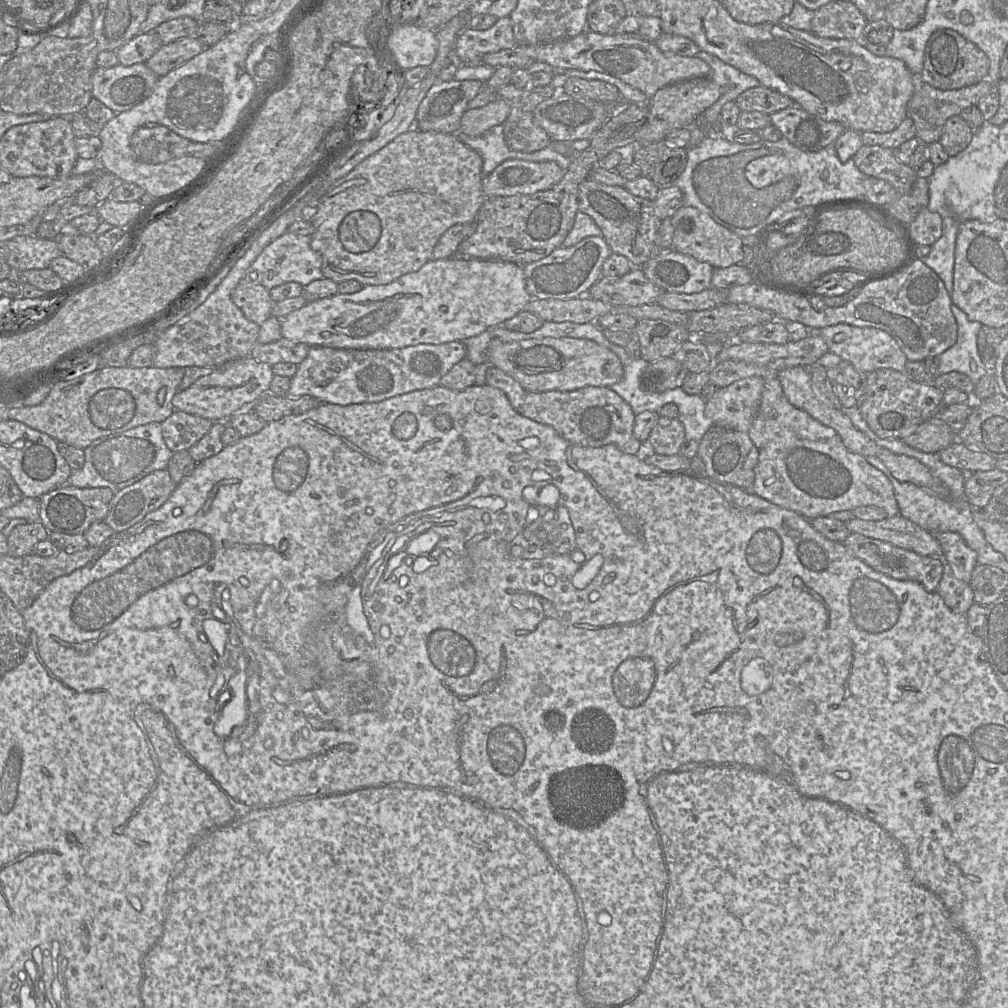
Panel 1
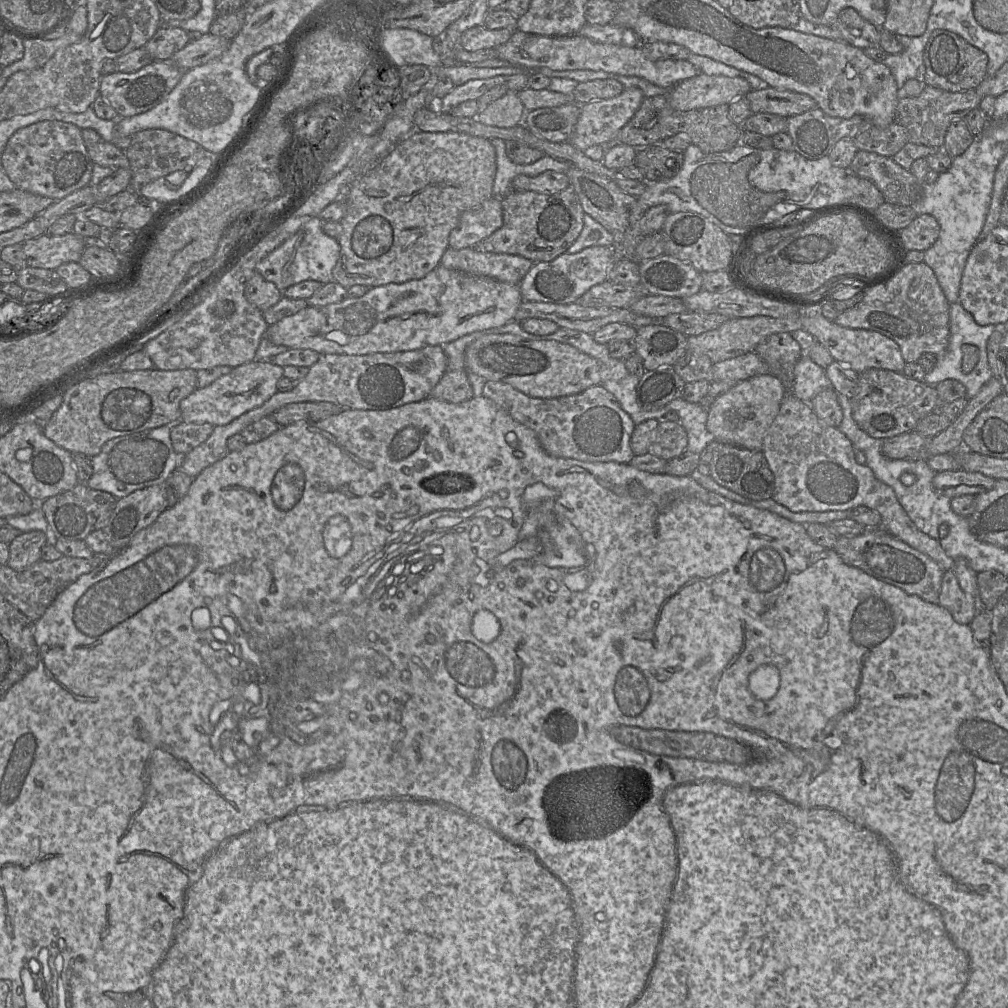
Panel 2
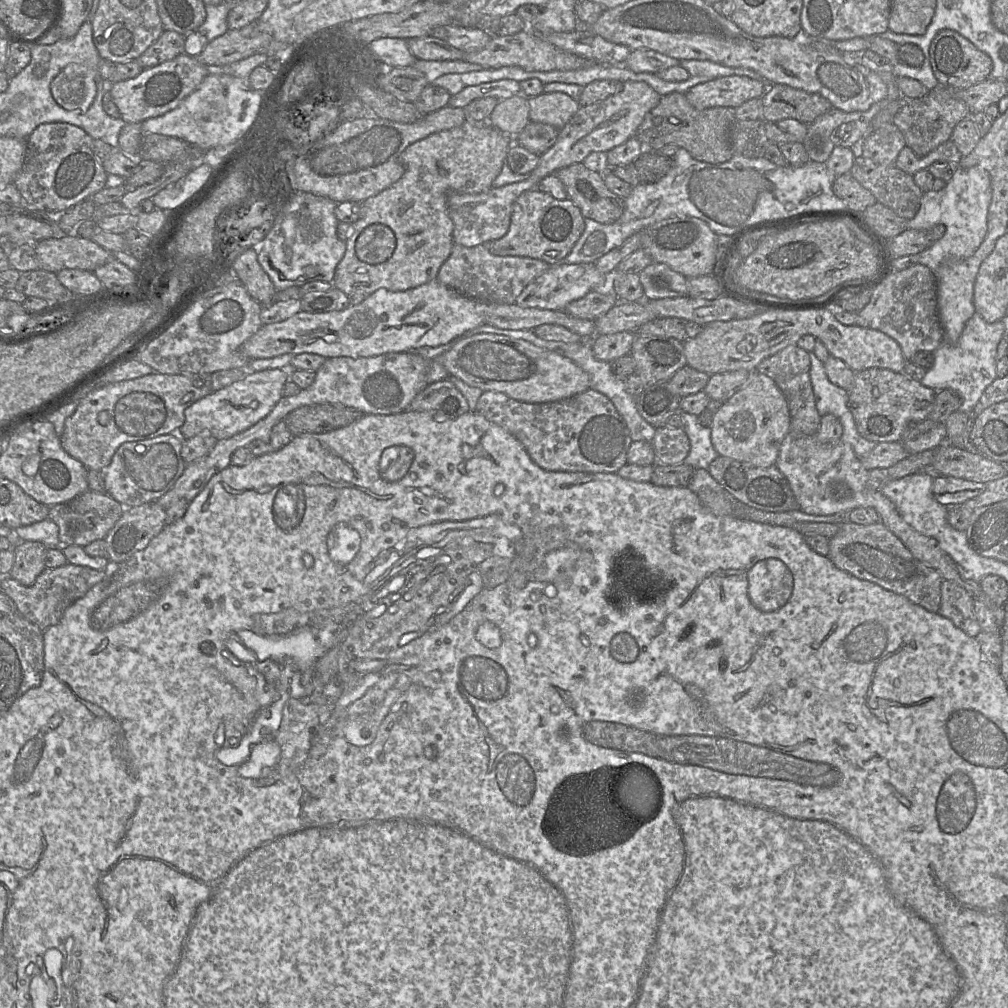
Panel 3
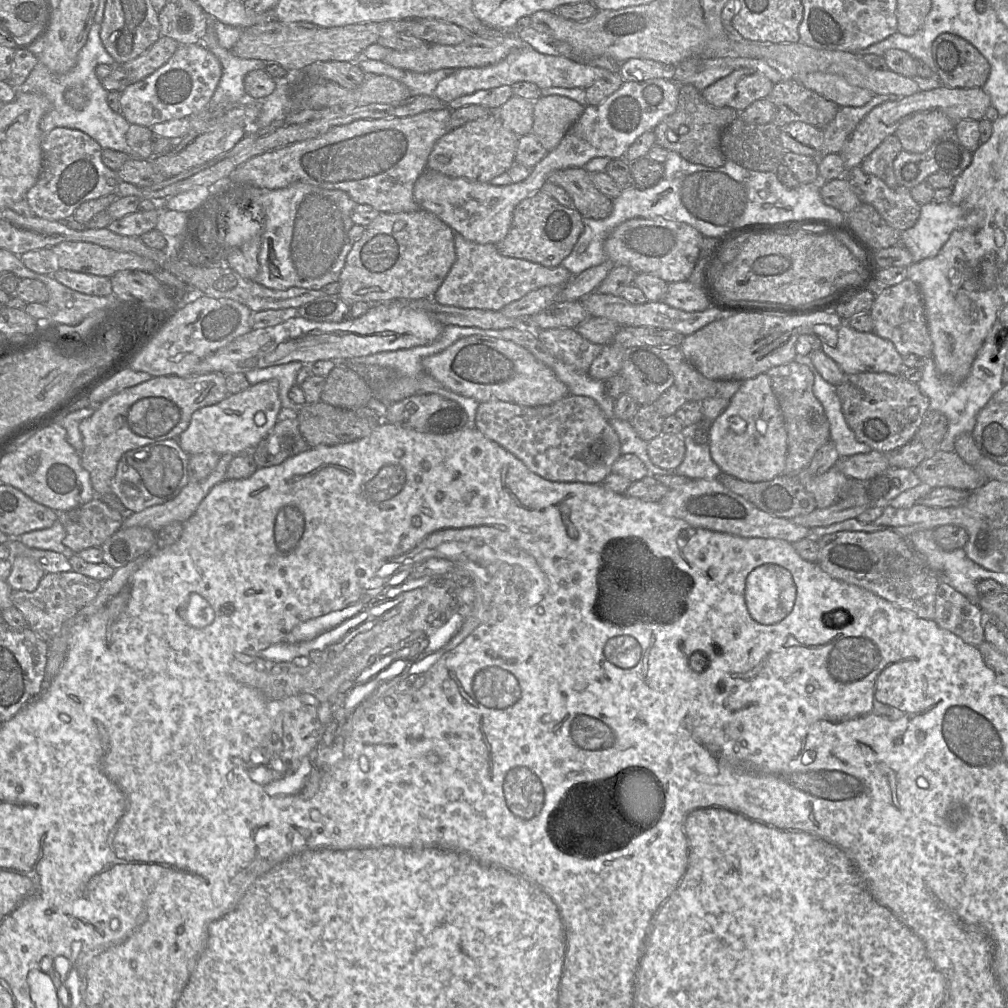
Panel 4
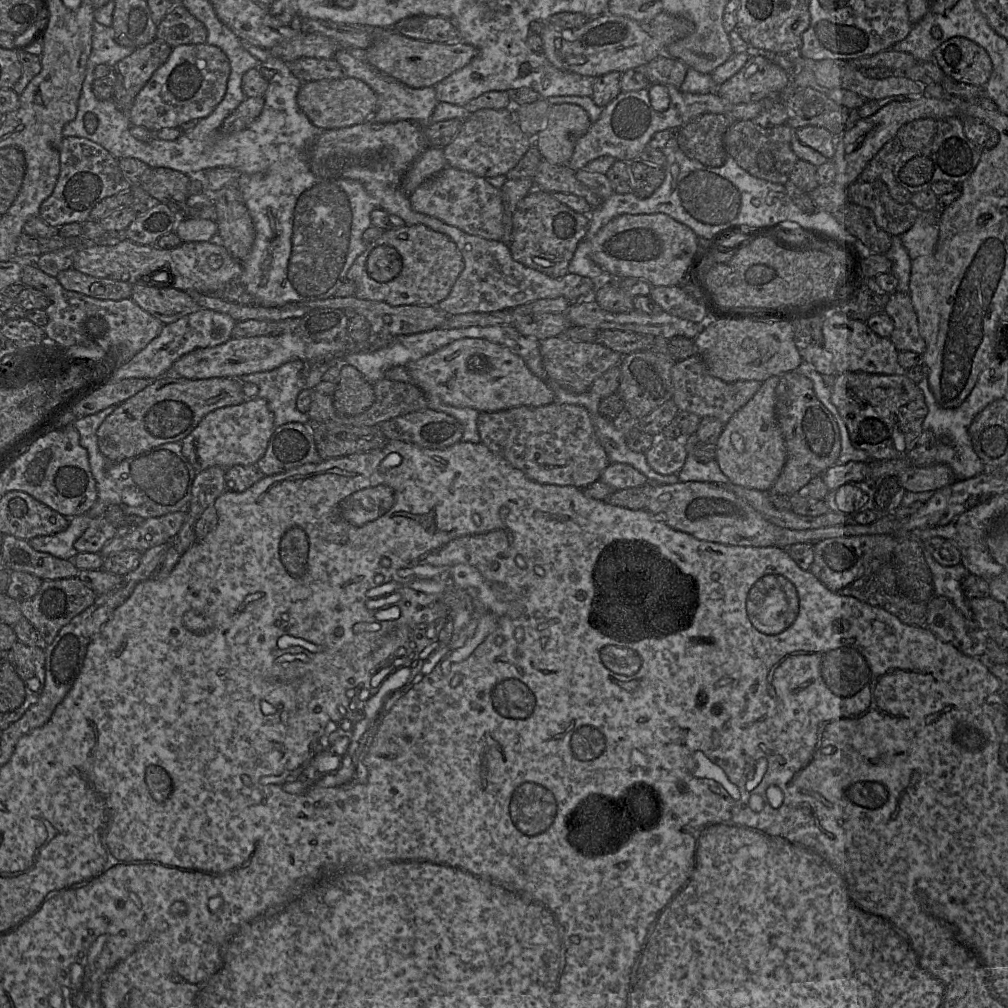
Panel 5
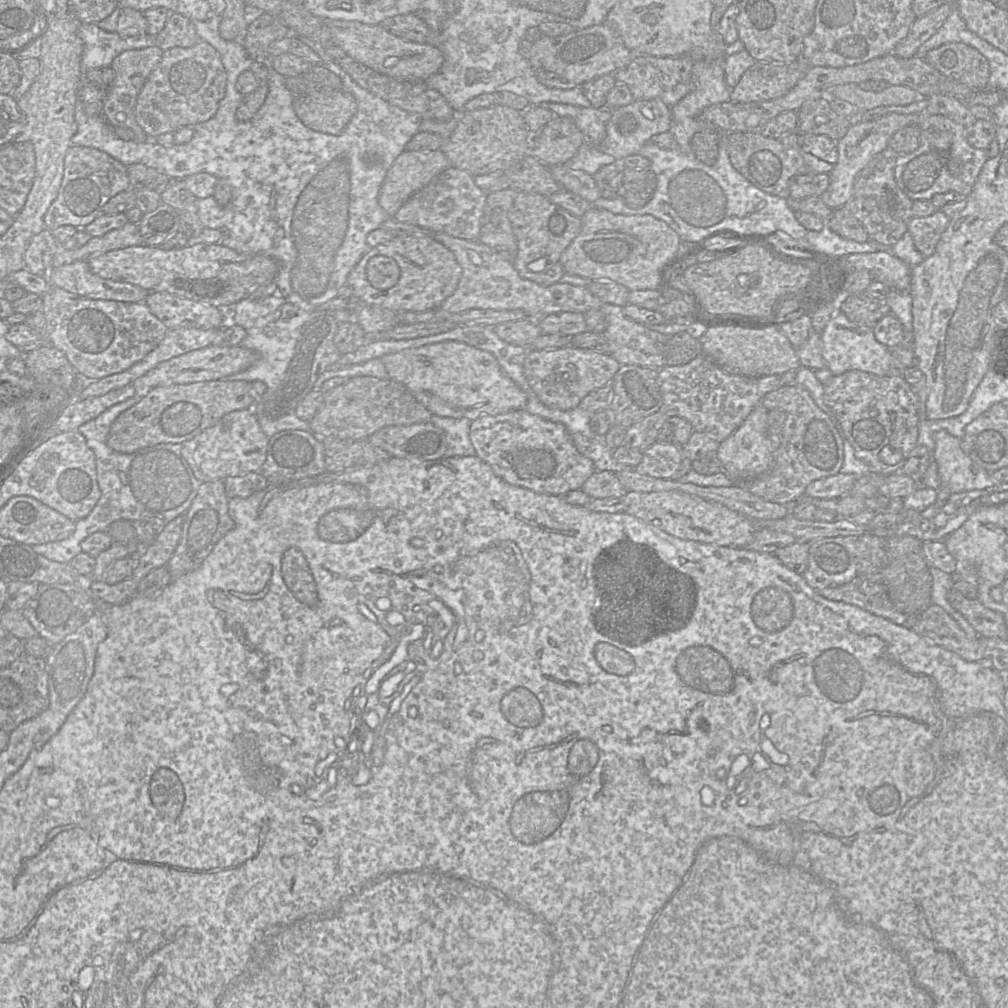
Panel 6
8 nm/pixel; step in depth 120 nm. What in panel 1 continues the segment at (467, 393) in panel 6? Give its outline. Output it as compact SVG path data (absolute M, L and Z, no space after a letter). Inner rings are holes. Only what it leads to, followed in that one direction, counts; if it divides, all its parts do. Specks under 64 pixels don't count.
M547 337L504 342L493 338L489 345L488 368L497 367L530 392L573 391L586 386L610 387L624 376L619 357L589 339Z

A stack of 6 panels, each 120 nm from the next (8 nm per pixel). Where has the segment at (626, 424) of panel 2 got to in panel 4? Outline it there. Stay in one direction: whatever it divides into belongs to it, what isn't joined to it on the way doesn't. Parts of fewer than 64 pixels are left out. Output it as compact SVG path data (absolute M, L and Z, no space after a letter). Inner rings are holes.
M571 395L541 406L522 406L501 400L479 403L475 428L520 459L532 472L555 482L601 483L611 473L613 463L621 456L621 444L615 429L590 397Z

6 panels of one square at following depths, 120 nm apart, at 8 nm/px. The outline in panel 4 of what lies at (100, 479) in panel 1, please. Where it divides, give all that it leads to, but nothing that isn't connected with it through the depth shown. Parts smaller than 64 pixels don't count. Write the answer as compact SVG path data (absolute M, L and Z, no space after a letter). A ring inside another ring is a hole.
M170 438L125 452L120 458L111 483L111 491L132 512L174 499L188 483L188 455Z

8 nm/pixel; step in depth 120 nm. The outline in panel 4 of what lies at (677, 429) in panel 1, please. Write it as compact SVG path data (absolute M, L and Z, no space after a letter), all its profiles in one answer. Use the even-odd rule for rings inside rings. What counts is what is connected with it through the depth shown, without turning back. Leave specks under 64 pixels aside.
M661 433L648 443L648 455L652 463L662 469L674 471L684 460L686 453L682 435Z

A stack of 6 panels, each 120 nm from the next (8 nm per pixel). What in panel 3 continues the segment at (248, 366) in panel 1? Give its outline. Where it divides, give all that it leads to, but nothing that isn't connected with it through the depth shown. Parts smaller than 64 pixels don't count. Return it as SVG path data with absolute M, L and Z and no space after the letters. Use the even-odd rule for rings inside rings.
M266 369L246 374L242 380L212 391L186 408L179 438L189 439L199 434L211 434L217 440L222 440L245 431L271 412L282 397L286 381L288 369Z

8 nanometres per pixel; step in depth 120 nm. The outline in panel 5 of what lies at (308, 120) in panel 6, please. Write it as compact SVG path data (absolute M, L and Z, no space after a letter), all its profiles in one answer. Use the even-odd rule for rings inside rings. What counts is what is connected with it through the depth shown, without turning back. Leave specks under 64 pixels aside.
M352 77L302 82L296 99L300 110L322 130L360 124L370 118L377 103L375 92L365 82Z

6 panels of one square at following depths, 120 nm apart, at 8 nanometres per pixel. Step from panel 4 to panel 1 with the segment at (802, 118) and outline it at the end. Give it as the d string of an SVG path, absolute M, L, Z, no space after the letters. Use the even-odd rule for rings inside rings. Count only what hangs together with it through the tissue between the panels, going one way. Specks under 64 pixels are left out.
M763 86L744 91L736 98L735 103L741 111L758 111L768 115L797 106L791 98Z

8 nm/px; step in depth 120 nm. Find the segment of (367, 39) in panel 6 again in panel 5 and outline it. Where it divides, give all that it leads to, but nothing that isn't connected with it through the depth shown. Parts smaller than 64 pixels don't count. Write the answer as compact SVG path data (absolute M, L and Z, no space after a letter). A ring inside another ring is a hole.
M371 27L373 42L366 49L366 61L411 88L435 86L453 72L469 64L477 49L463 41L437 43L403 36L391 28Z

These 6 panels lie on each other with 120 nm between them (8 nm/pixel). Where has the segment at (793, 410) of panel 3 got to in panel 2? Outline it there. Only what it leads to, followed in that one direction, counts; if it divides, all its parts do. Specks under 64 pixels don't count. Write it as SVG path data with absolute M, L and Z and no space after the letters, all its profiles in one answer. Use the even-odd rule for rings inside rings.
M772 334L763 339L754 351L768 365L769 374L777 377L789 393L794 380L794 367L804 353L792 334Z

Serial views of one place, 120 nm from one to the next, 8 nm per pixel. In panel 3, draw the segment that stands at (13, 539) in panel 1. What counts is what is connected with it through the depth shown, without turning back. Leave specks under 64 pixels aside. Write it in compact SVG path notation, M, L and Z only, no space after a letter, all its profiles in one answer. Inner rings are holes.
M20 541L13 547L14 564L10 577L24 586L31 586L46 568L47 547L38 541Z

